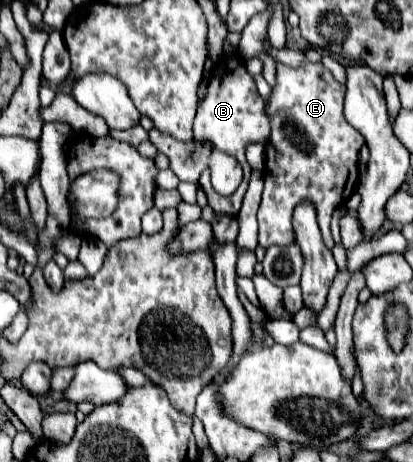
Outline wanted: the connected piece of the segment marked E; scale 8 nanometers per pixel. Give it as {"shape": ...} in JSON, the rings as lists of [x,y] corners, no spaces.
{"shape":[[[307,62],[299,70],[285,64],[277,64],[277,86],[273,88],[273,98],[267,104],[267,116],[271,122],[269,146],[273,146],[275,158],[271,160],[271,154],[267,154],[265,158],[265,190],[263,190],[263,200],[257,214],[259,244],[263,248],[269,248],[273,244],[287,246],[295,242],[293,226],[291,226],[291,212],[301,200],[311,200],[315,204],[323,240],[327,248],[333,248],[335,242],[333,242],[331,226],[329,226],[331,216],[355,192],[355,182],[359,176],[357,156],[359,156],[361,146],[365,144],[365,138],[343,116],[343,98],[345,98],[345,86],[339,84],[323,64]]]}

